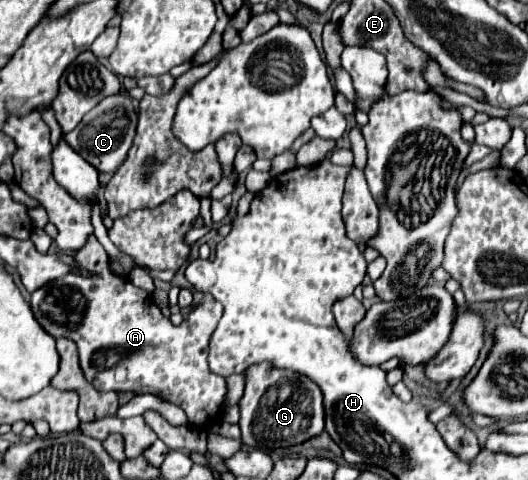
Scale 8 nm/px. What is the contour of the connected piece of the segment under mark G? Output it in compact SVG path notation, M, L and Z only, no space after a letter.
M269 363L251 365L245 371L245 393L239 405L243 407L243 423L239 421L239 427L243 431L243 443L251 449L271 451L297 445L319 435L325 427L323 395L319 387L299 373L275 369Z

